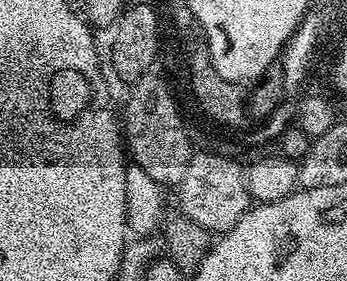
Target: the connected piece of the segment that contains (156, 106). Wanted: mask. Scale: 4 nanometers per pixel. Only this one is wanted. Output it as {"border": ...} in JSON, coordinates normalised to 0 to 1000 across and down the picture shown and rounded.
{"border":[[[435,253],[406,267],[389,299],[392,327],[354,363],[357,402],[352,388],[352,488],[378,569],[461,658],[470,644],[507,644],[530,594],[548,594],[559,541],[539,512],[545,463],[530,463],[519,388],[473,285]]]}

